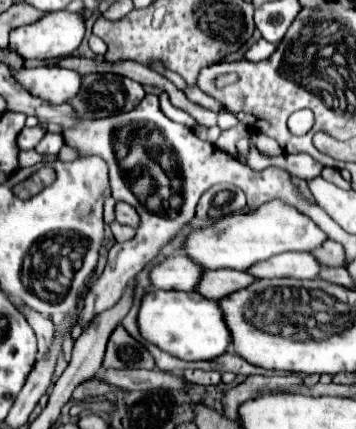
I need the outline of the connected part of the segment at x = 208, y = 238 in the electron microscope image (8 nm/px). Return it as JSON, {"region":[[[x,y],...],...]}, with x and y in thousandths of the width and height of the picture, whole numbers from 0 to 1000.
{"region":[[[764,466],[725,490],[691,499],[646,499],[607,513],[579,536],[545,536],[517,569],[517,587],[567,625],[657,625],[697,629],[719,611],[753,606],[792,587],[876,587],[904,573],[921,550],[837,485],[798,476],[798,466]]]}

